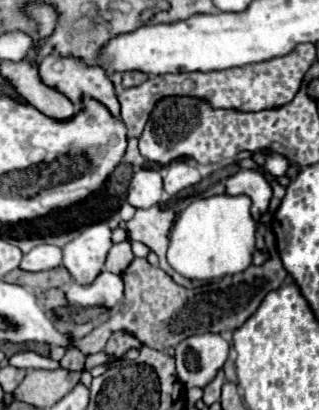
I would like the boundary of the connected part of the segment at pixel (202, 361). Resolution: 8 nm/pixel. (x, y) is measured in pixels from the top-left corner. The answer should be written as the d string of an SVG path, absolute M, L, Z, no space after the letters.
M197 334L185 338L175 348L177 378L185 388L205 388L225 366L229 358L229 342L219 334Z

